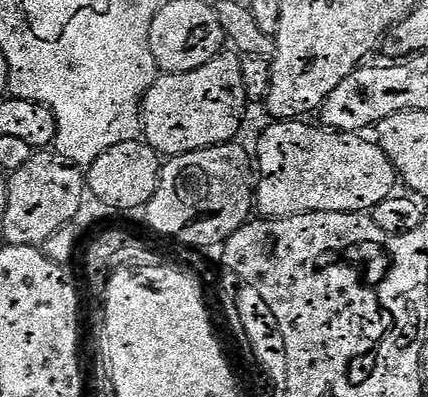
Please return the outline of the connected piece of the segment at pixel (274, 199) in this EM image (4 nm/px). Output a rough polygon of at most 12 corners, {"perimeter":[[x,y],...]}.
{"perimeter":[[273,121],[257,139],[267,219],[372,212],[399,176],[357,133]]}

